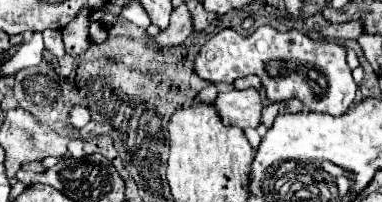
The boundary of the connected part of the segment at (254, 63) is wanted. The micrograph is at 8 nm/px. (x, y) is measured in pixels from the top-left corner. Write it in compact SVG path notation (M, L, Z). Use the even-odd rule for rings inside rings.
M269 24L255 32L239 34L223 28L197 54L195 72L209 82L233 82L257 74L265 86L265 98L271 102L299 98L305 112L323 112L331 116L345 114L355 104L359 90L345 62L345 50L331 40L313 40L299 30L277 30Z

